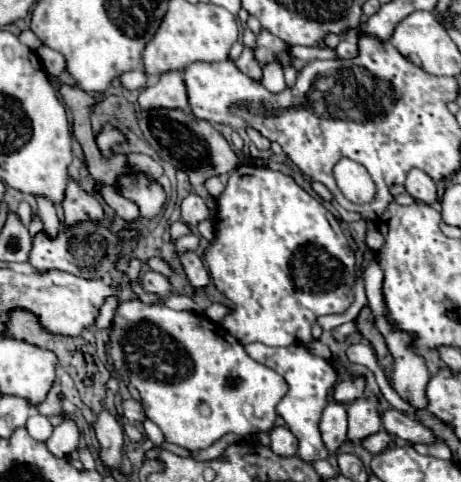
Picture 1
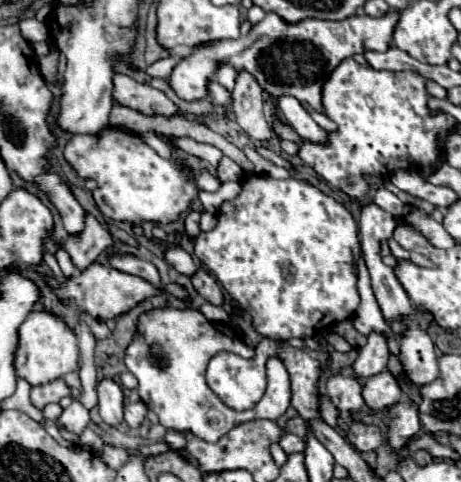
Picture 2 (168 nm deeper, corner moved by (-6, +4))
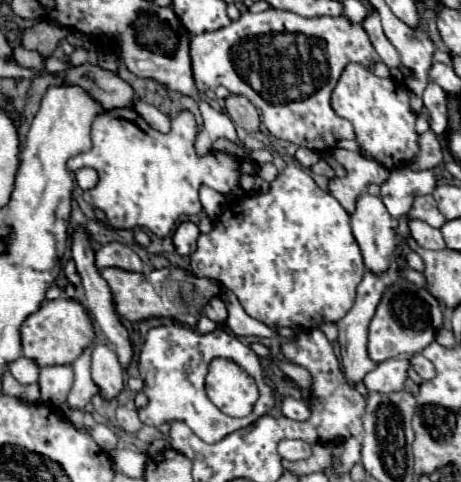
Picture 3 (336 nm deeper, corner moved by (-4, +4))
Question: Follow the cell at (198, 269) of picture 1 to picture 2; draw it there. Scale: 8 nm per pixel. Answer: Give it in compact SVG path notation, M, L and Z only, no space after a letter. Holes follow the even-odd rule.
M198 269L198 273L192 277L192 285L194 289L212 305L222 305L224 303L224 293L222 287L218 285L218 281L214 277L210 277L206 271Z

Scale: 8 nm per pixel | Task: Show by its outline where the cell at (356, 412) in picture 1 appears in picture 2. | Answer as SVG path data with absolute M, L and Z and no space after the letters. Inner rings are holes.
M382 371L378 375L372 375L364 383L364 401L372 411L380 411L384 407L390 407L390 403L396 403L400 399L400 387L396 377L390 371Z

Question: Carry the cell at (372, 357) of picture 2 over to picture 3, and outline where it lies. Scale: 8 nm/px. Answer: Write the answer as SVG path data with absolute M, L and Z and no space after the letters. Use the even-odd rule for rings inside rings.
M398 279L384 291L376 315L370 321L368 357L378 365L398 355L420 353L424 347L432 343L440 325L442 325L442 309L438 301L424 287L418 287L406 279Z

